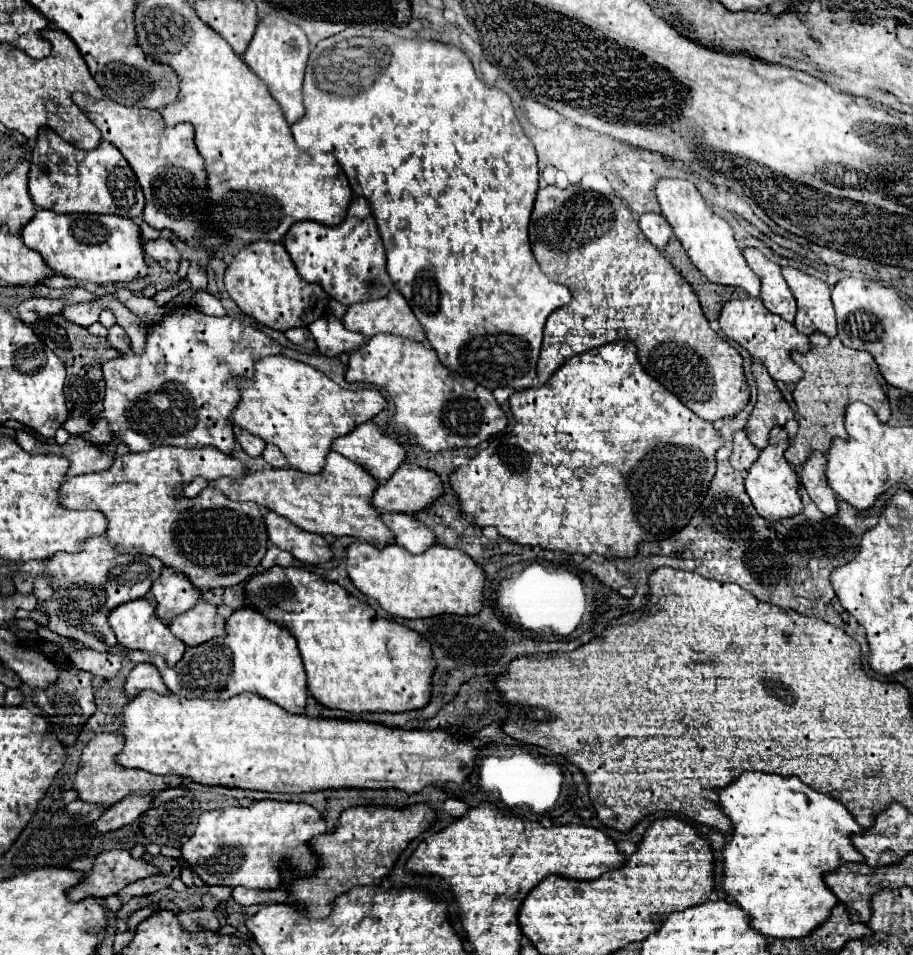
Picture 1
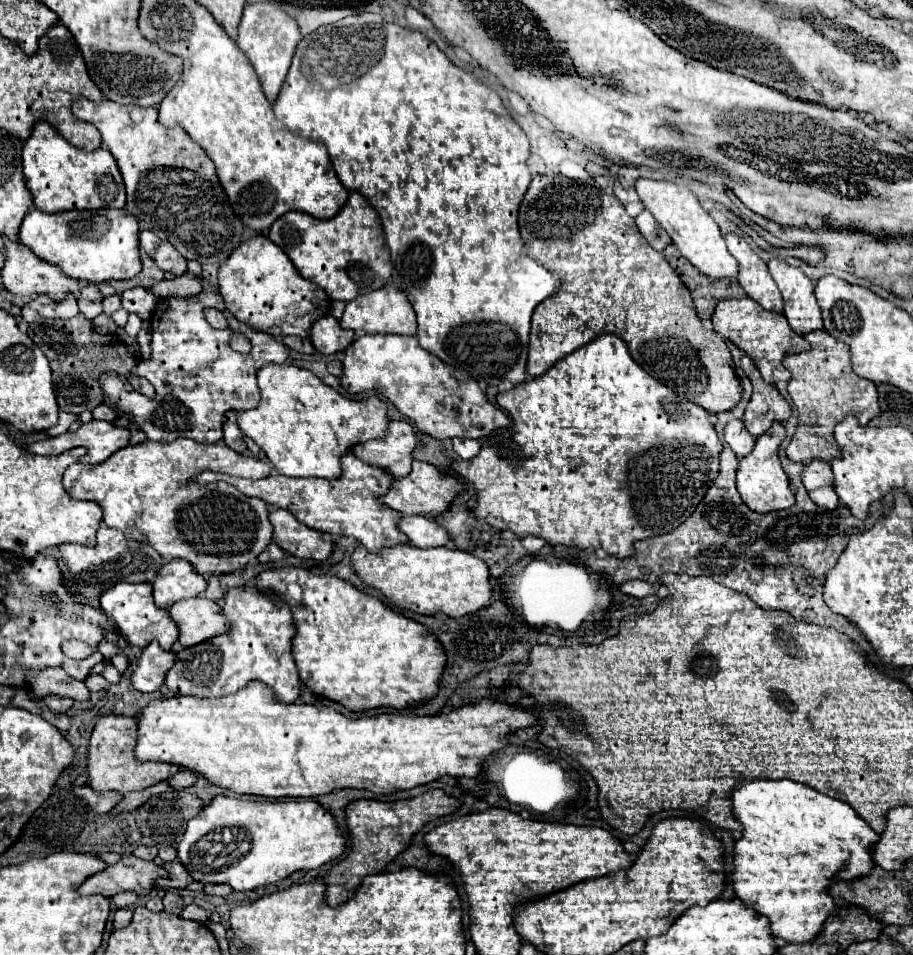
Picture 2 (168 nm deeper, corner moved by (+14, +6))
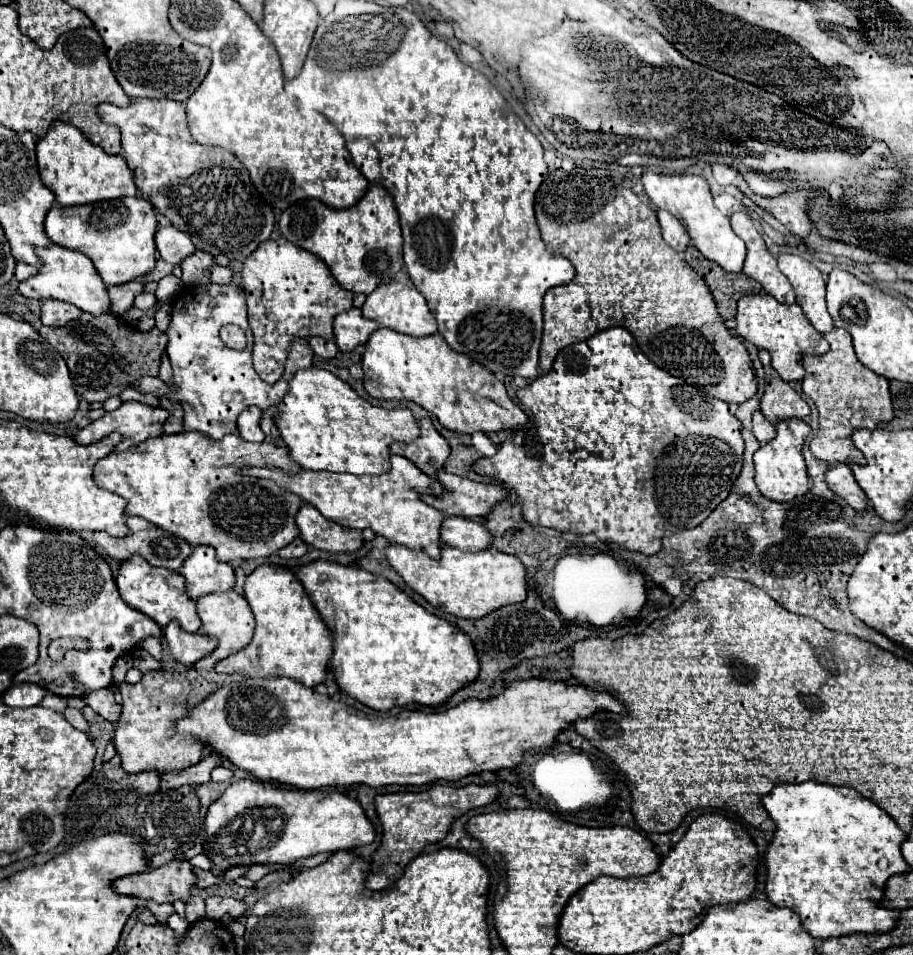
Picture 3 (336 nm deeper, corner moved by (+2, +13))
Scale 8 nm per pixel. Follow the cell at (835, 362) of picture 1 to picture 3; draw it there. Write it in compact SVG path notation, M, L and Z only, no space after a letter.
M832 329L824 335L830 343L830 351L826 355L810 355L804 357L806 377L802 381L802 391L810 397L820 413L820 429L818 435L810 441L810 451L814 457L828 463L846 463L864 465L866 459L852 443L852 433L856 429L876 429L882 421L892 421L892 401L888 391L888 381L870 373L858 359L852 347L852 337L846 329Z

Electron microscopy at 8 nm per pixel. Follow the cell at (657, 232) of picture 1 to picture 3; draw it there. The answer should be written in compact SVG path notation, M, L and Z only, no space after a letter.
M656 211L656 213L658 213L658 221L662 227L664 241L674 251L684 251L690 245L690 235L688 235L686 227L676 217L672 217L668 211Z

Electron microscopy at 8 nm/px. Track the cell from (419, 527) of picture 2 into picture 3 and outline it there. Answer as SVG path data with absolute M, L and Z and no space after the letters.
M446 517L442 523L442 541L462 551L486 551L492 545L490 531L476 519Z

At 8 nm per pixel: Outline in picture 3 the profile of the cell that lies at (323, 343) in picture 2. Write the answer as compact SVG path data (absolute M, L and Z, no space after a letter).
M350 309L334 319L334 339L340 351L352 351L356 345L366 343L368 337L378 329L378 321L364 319L360 309Z

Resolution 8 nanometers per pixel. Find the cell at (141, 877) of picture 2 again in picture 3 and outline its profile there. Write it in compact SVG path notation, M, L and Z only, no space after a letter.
M172 861L170 865L122 877L114 883L114 889L120 895L132 895L140 899L154 899L156 903L174 903L190 901L196 875L188 861Z

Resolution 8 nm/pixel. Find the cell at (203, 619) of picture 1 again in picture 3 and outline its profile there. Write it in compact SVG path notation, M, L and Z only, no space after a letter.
M226 591L226 593L210 593L210 595L204 595L196 601L198 605L198 615L202 619L202 633L204 635L210 635L210 637L216 637L218 639L218 647L204 659L200 659L194 669L209 682L218 683L218 685L228 685L233 682L242 681L247 679L241 674L223 674L216 673L214 671L214 663L220 661L220 659L226 659L228 655L232 653L238 653L240 649L244 649L248 643L250 643L250 637L254 635L254 627L256 627L256 621L254 621L254 613L248 605L248 601L238 595L236 591Z

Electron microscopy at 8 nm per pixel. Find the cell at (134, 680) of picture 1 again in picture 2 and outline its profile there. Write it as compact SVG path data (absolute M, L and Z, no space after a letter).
M158 642L148 644L136 658L136 668L132 672L132 686L140 692L154 692L164 684L164 676L174 664L174 650L166 652Z

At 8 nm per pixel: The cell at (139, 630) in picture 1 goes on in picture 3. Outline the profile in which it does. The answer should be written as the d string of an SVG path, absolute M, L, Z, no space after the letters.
M134 555L122 563L118 577L116 577L116 583L118 583L122 599L130 607L152 617L160 627L178 619L182 629L186 629L188 633L194 633L200 629L200 617L196 613L196 601L186 595L186 579L180 573L168 571L162 567L152 567L140 555Z

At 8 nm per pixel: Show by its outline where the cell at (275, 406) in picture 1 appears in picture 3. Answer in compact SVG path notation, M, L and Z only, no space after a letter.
M320 367L298 371L278 409L276 427L302 469L380 475L390 469L390 445L396 441L412 443L420 435L418 421L408 409L374 407L348 383Z

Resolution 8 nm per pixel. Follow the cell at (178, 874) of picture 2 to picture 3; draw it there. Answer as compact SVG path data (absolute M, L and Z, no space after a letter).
M194 869L194 873L196 873L196 877L198 877L198 883L196 883L196 887L198 887L198 889L208 889L208 887L212 887L212 885L216 885L216 883L220 881L212 871Z

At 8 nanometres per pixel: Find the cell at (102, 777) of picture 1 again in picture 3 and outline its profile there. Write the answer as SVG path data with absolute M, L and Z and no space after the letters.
M148 671L136 685L120 683L122 719L116 725L116 751L122 757L126 773L142 773L158 769L164 773L186 769L202 759L204 743L190 733L178 733L176 721L190 713L188 698L192 693L190 681L176 671Z

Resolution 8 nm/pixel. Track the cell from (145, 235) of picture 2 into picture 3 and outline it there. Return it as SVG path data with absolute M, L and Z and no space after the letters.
M174 225L158 227L156 231L156 249L160 257L172 265L182 265L186 257L196 253L196 245L192 243L190 235Z

